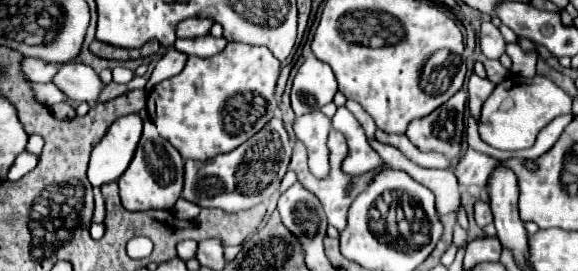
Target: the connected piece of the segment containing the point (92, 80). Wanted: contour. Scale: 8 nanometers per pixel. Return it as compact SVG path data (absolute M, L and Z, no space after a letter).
M65 63L57 71L53 83L71 101L77 101L77 103L85 101L85 103L91 103L91 105L99 99L103 87L105 87L103 81L99 79L99 75L91 67L87 67L83 63Z

